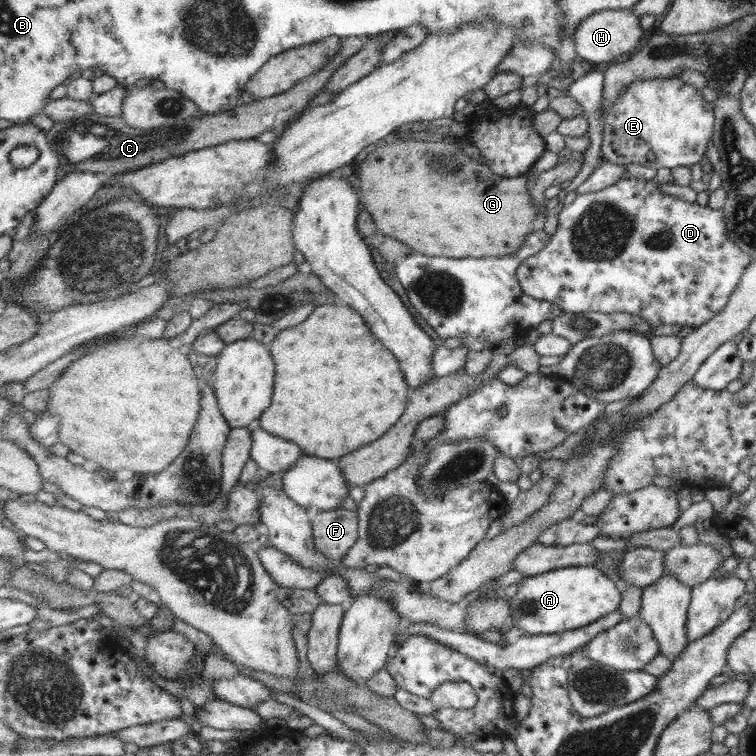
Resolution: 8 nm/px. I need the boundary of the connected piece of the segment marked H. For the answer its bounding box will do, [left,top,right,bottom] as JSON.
[575,9,648,64]

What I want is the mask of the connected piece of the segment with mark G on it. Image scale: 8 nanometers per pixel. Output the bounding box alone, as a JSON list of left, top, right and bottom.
[358,133,543,258]

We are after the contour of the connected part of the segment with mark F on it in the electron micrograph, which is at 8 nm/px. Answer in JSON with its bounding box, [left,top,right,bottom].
[311,506,358,560]

